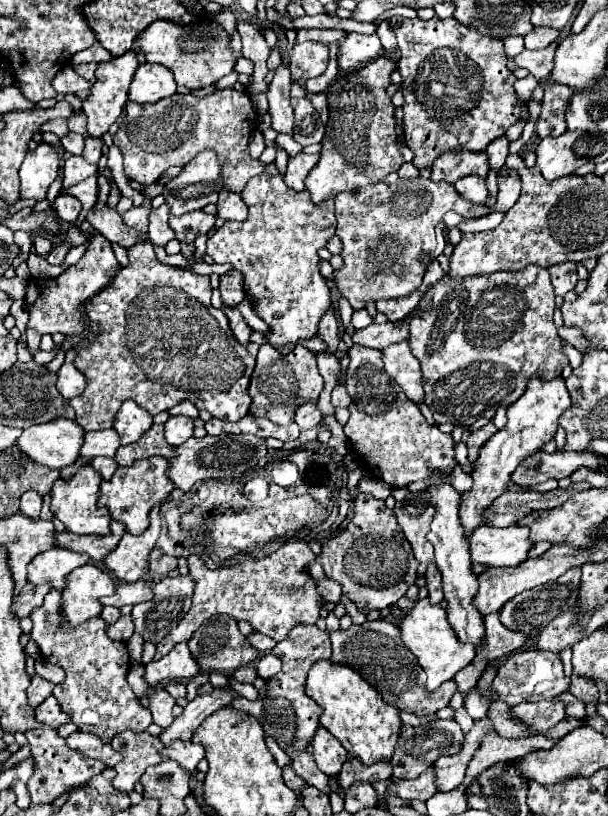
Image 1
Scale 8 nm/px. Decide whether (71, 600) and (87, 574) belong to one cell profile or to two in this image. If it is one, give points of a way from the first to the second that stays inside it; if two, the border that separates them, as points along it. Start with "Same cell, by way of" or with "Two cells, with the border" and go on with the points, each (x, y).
Same cell, by way of (78, 587)

